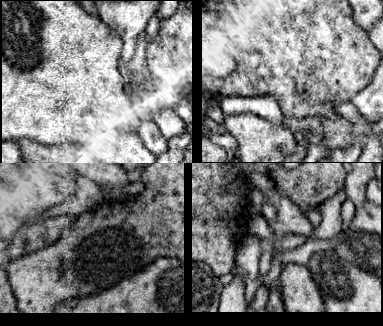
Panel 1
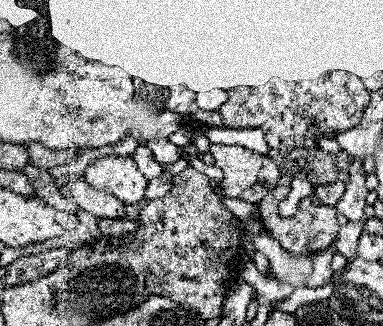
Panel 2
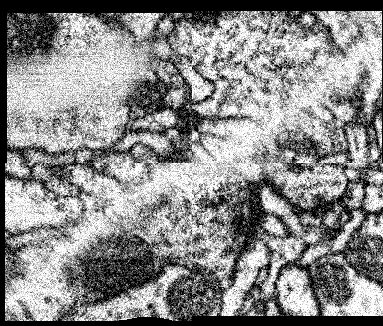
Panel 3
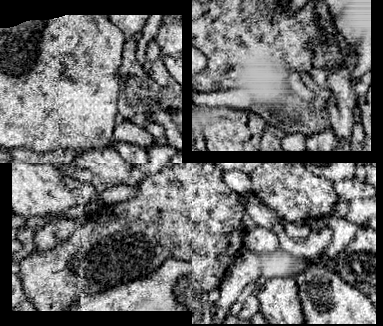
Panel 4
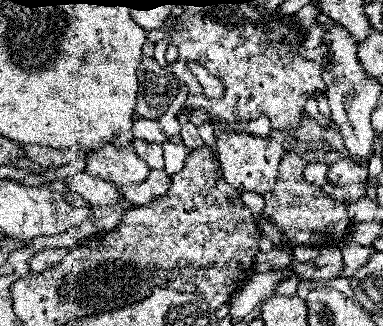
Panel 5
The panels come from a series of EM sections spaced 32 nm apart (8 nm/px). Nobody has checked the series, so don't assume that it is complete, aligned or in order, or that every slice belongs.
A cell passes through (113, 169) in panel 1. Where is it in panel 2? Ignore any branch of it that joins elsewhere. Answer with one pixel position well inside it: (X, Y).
(103, 206)

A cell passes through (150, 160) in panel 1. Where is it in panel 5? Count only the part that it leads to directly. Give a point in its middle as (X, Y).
(118, 164)

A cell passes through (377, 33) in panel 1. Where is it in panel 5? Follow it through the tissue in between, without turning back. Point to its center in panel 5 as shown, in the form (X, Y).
(373, 55)

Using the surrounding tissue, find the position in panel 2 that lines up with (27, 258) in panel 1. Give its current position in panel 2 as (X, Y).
(21, 289)

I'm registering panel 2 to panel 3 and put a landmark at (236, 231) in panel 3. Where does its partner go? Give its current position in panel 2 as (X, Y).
(226, 270)

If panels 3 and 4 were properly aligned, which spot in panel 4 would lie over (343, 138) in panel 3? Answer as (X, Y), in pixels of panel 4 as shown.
(328, 119)

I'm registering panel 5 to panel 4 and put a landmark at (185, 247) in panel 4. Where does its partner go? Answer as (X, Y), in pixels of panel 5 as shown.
(176, 277)

